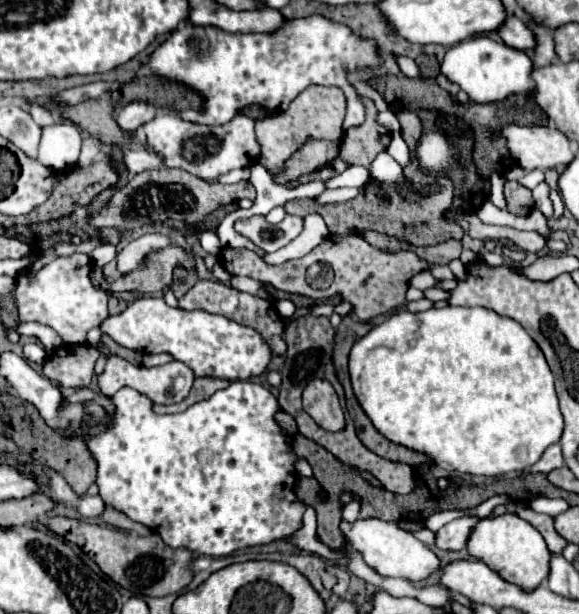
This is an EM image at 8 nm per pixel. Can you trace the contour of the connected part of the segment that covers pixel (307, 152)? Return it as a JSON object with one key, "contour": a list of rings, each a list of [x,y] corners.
{"contour":[[[306,140],[302,148],[298,148],[284,164],[279,173],[273,175],[278,184],[286,184],[288,180],[294,180],[300,174],[308,174],[320,166],[324,166],[328,160],[336,158],[340,152],[340,140]]]}

